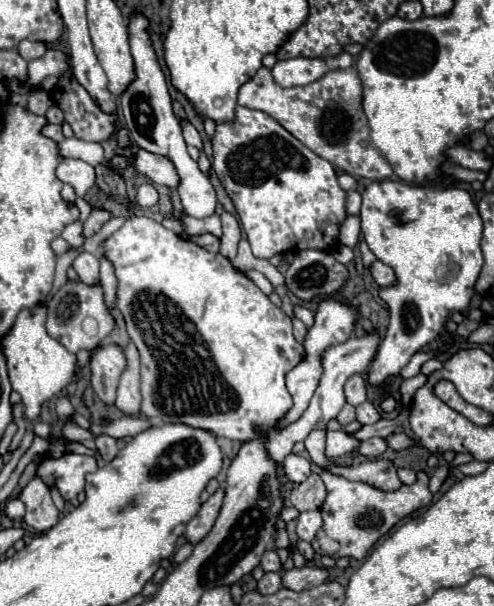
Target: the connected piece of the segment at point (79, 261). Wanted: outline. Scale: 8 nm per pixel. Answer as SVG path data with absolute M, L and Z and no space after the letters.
M81 253L73 261L73 269L77 271L77 275L83 283L95 283L99 277L99 263L95 263L95 255L91 255L91 253Z

